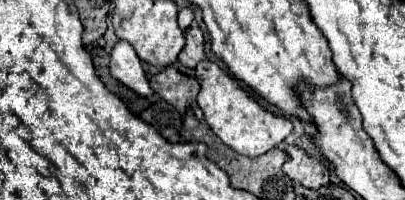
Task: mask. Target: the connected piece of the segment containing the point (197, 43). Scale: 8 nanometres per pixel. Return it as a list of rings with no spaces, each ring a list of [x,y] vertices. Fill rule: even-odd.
[[[192,26],[186,30],[186,46],[180,52],[178,60],[186,68],[196,68],[198,62],[202,62],[204,56],[204,34],[198,26]]]

